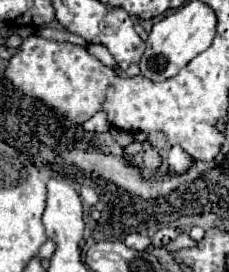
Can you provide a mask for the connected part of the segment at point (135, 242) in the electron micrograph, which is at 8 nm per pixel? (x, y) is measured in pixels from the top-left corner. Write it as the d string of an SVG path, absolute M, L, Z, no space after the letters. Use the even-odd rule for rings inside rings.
M129 234L125 238L125 244L133 250L145 250L149 244L151 244L151 238L149 236L143 236L143 234Z

